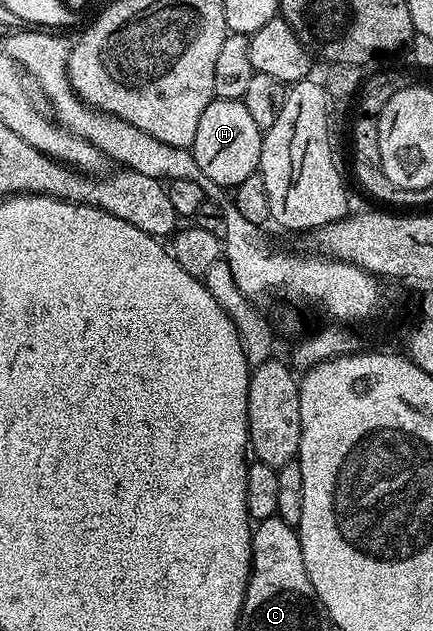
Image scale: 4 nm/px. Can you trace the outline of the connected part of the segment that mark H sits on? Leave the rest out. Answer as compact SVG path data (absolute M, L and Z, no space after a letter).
M214 98L207 110L203 110L203 118L199 118L191 151L195 162L199 162L199 170L207 174L210 185L218 184L221 188L233 190L243 182L243 178L251 178L260 169L262 139L263 129L255 126L244 99Z

